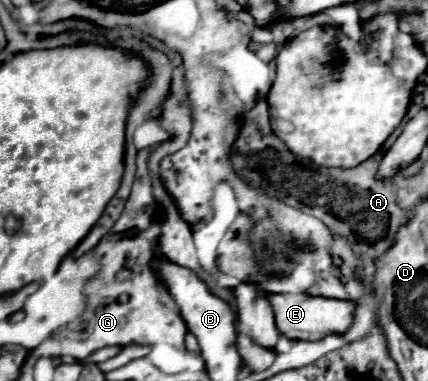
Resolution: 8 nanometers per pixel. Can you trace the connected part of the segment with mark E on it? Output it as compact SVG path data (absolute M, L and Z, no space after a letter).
M267 294L277 330L291 340L319 340L329 332L347 332L353 320L353 304L347 300L313 298L307 294Z

